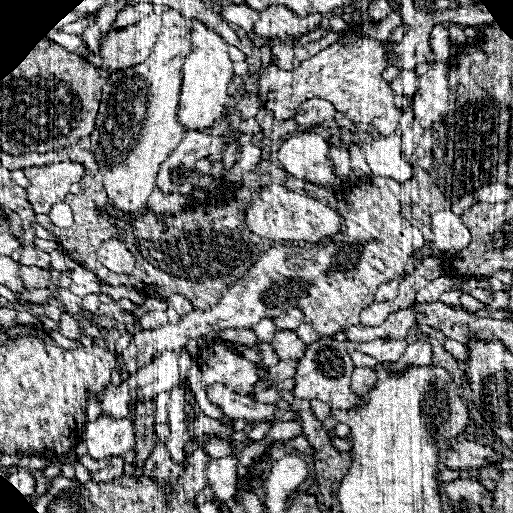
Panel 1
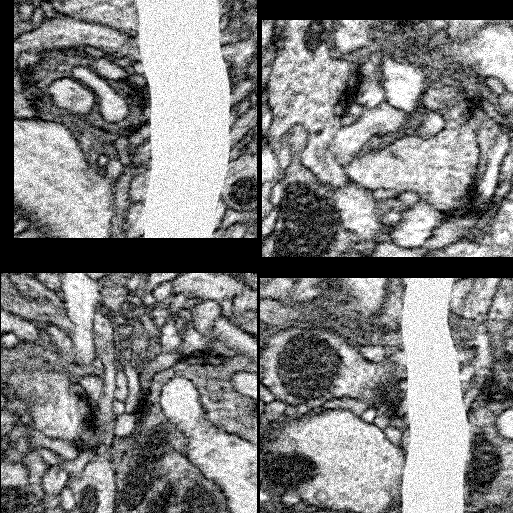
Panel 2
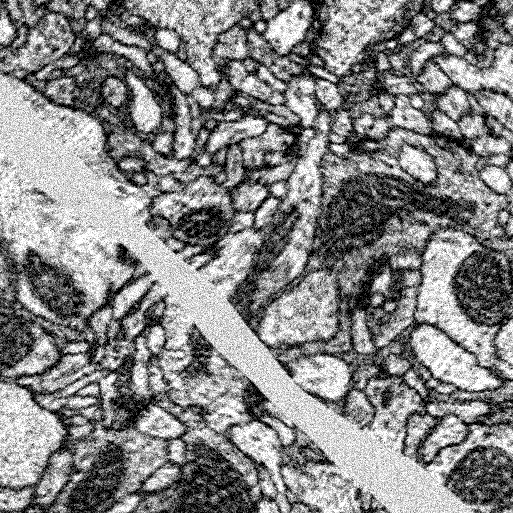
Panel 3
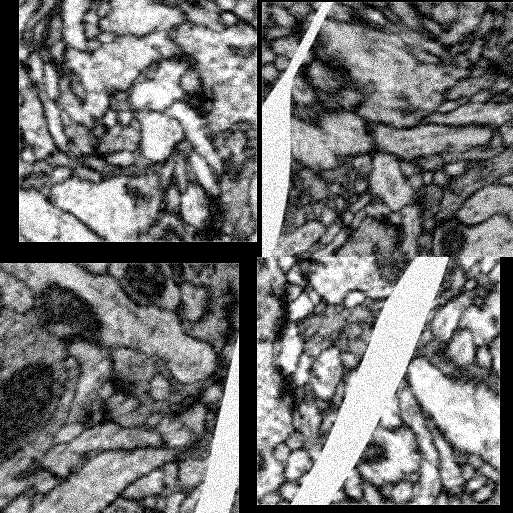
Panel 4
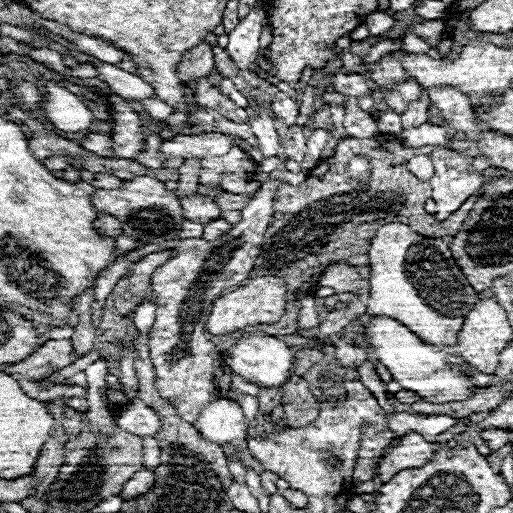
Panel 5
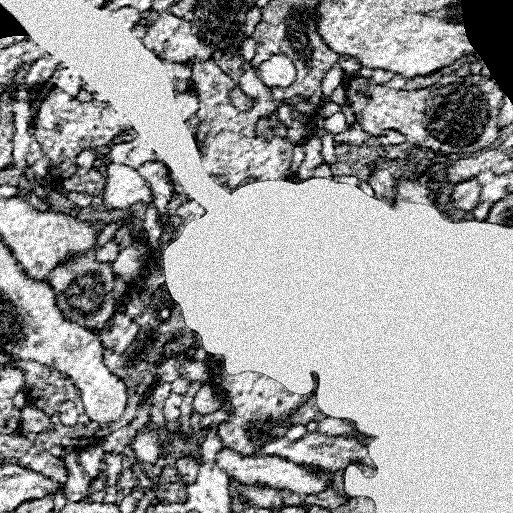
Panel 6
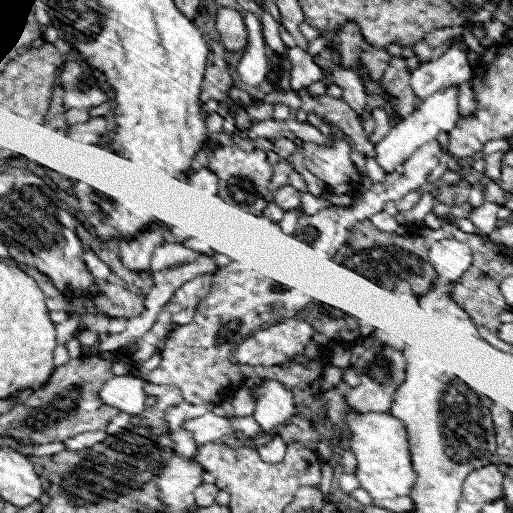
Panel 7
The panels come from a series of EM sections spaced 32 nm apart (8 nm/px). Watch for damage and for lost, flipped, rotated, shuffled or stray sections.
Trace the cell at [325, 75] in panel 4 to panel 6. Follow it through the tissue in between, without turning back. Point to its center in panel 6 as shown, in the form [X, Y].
[203, 402]

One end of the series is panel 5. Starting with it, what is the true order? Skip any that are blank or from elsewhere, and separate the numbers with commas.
5, 3, 1, 7, 2, 6, 4

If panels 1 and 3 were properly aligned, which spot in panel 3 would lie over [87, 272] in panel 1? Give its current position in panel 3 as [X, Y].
[416, 126]

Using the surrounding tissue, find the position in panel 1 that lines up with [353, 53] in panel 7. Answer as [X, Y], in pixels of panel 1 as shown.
[168, 484]

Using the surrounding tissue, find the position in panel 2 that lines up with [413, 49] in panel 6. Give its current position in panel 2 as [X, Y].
[340, 439]

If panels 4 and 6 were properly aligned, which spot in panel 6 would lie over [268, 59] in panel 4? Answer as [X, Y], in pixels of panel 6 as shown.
[168, 377]

